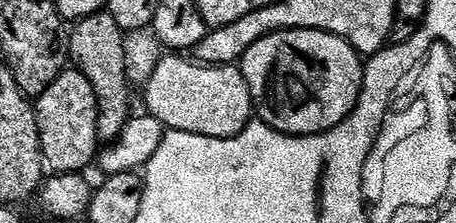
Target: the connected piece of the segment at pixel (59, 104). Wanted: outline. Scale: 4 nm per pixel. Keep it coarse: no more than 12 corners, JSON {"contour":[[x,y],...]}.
{"contour":[[68,68],[34,102],[43,160],[83,173],[101,149],[93,83]]}

